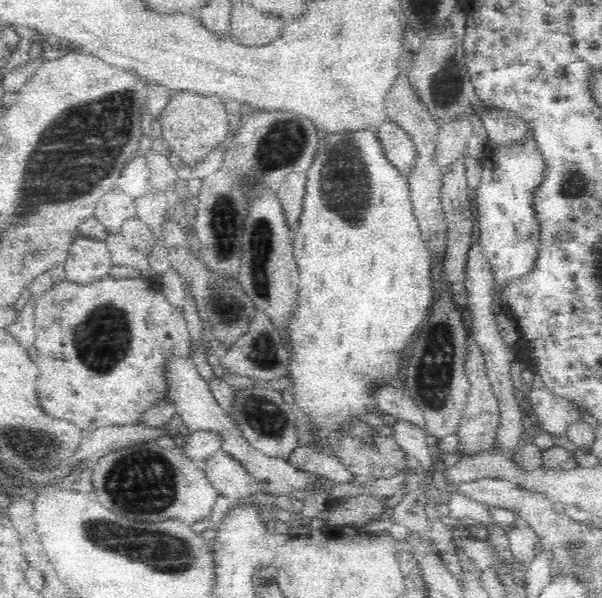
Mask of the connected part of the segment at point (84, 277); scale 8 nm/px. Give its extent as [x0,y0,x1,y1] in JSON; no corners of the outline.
[62,236,112,285]

